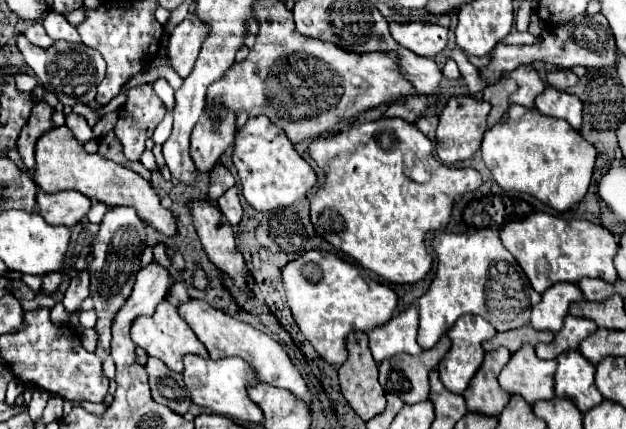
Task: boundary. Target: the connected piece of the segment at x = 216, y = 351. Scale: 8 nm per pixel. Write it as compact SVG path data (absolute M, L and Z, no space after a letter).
M188 300L186 304L180 304L178 312L190 324L190 328L194 330L198 340L206 346L212 360L220 360L220 358L226 358L226 356L238 356L238 358L246 360L254 368L260 382L292 392L306 406L312 404L312 398L308 394L308 386L306 386L304 378L300 376L300 372L296 370L296 366L292 364L292 360L288 358L284 348L274 338L270 338L268 334L252 328L250 324L234 320L232 316L224 314L222 310L212 308L210 304L202 302L202 300Z

